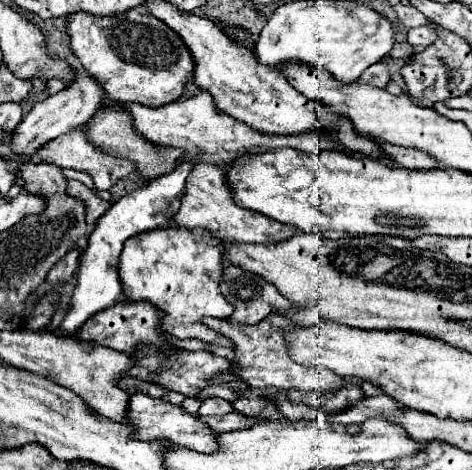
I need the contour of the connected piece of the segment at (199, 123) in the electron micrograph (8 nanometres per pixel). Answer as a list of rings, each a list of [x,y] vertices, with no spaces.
[[[201,90],[199,94],[191,98],[173,102],[171,106],[161,106],[159,110],[151,110],[149,106],[143,106],[143,104],[113,104],[111,110],[123,110],[125,114],[129,114],[137,134],[141,134],[153,146],[179,148],[187,156],[207,154],[207,162],[217,166],[229,164],[245,154],[251,154],[251,150],[265,152],[265,150],[277,150],[277,148],[295,148],[301,152],[321,152],[325,148],[335,146],[329,142],[325,132],[311,132],[311,134],[283,136],[283,138],[259,134],[257,130],[251,130],[247,124],[231,118],[229,114],[219,112],[213,104],[211,94],[207,94],[207,90]]]

